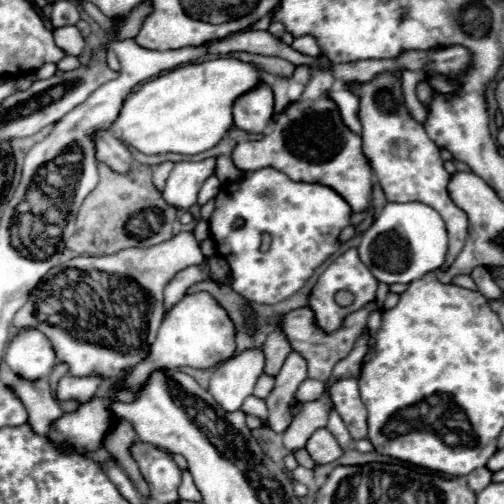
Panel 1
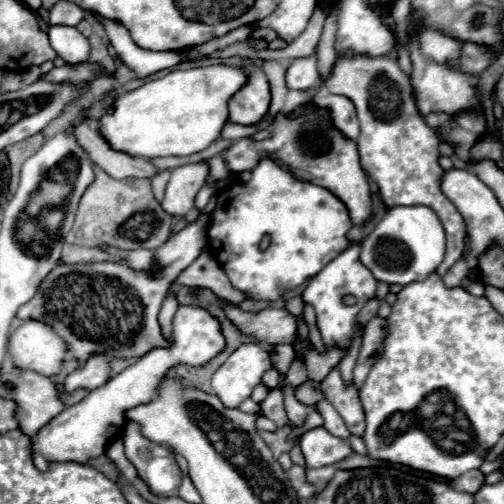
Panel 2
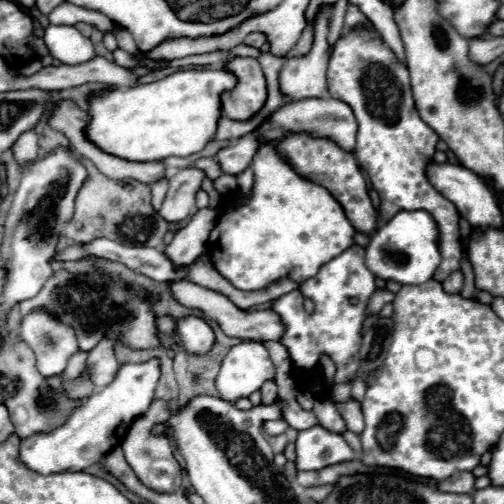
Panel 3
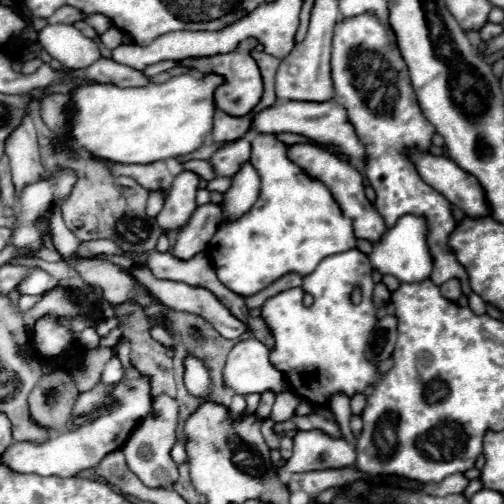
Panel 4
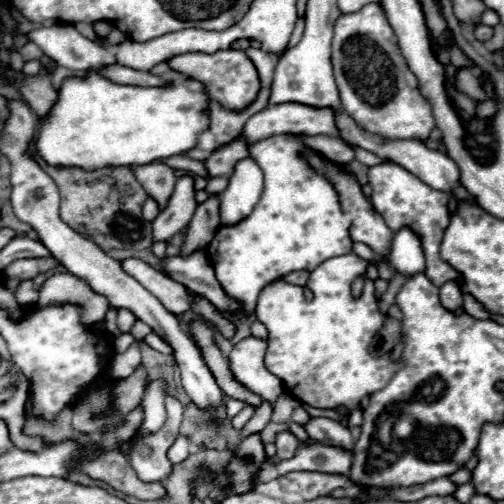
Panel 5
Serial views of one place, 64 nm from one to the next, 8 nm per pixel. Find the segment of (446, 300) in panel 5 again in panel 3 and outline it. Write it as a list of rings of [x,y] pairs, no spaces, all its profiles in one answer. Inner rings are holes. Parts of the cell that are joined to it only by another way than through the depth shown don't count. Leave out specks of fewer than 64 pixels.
[[[456,270],[456,272],[452,272],[452,276],[448,276],[448,280],[442,282],[442,286],[446,292],[456,294],[462,290],[462,282],[464,282],[464,274],[462,274],[462,270]]]

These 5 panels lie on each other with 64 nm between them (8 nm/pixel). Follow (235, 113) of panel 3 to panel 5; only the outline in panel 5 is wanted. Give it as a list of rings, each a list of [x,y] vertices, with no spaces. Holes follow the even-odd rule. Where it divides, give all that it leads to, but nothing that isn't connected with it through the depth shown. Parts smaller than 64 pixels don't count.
[[[220,50],[214,54],[202,54],[202,52],[192,52],[192,54],[182,54],[170,60],[170,68],[182,72],[184,76],[198,80],[206,86],[206,92],[212,100],[220,102],[228,110],[244,110],[252,100],[256,100],[256,94],[260,90],[260,78],[258,72],[252,64],[252,60],[246,56],[242,50]]]

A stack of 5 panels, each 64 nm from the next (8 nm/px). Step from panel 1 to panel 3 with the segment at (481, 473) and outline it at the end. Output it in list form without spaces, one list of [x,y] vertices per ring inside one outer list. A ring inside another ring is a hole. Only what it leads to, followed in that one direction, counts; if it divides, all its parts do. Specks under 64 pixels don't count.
[[[462,472],[462,474],[456,474],[448,480],[442,480],[438,482],[438,488],[442,492],[464,492],[464,494],[472,494],[474,492],[474,482],[476,482],[476,476],[472,472]]]

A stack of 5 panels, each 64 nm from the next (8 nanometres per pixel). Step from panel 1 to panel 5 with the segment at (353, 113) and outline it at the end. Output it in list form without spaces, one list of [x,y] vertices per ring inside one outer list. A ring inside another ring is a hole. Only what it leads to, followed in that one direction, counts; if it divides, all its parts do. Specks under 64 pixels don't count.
[[[296,102],[270,104],[268,108],[254,114],[246,122],[244,132],[242,132],[242,136],[246,136],[250,144],[254,144],[258,140],[264,140],[264,138],[268,138],[272,134],[306,134],[306,136],[326,134],[326,136],[332,136],[332,138],[340,138],[332,108],[312,108],[312,106],[306,106],[306,104],[296,104]],[[352,146],[352,150],[354,150],[354,154],[356,154],[356,160],[360,160],[360,162],[362,162],[362,164],[366,164],[366,166],[376,166],[376,164],[380,164],[380,162],[382,162],[382,158],[378,158],[376,154],[372,154],[372,152],[364,150],[364,148]]]

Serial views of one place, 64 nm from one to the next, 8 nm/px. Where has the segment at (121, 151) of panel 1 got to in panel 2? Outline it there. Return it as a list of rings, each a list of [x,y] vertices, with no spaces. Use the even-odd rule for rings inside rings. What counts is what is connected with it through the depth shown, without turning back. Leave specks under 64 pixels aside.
[[[94,116],[82,120],[74,132],[90,160],[106,170],[112,178],[152,178],[156,174],[156,168],[148,160],[128,156],[126,152],[116,152],[108,140],[104,140],[100,122]]]

